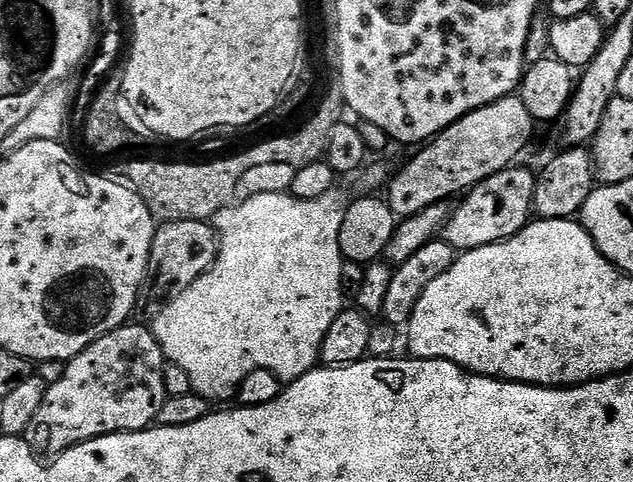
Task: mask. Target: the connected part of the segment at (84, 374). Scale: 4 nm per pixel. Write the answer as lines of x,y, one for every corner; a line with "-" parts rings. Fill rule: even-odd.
128,322
117,330
97,338
81,354
74,356
72,360
66,361
67,372
61,374
58,382
47,385
45,402
37,410
33,422
29,422
27,436
33,438
35,435
47,436
60,428
64,436
51,436
47,444
51,448
62,450
72,448
81,442
89,442
93,438
101,438
118,432
144,432
158,421
161,414
161,406
165,406
168,400
165,390
165,357
163,348
157,342
154,331
146,323

